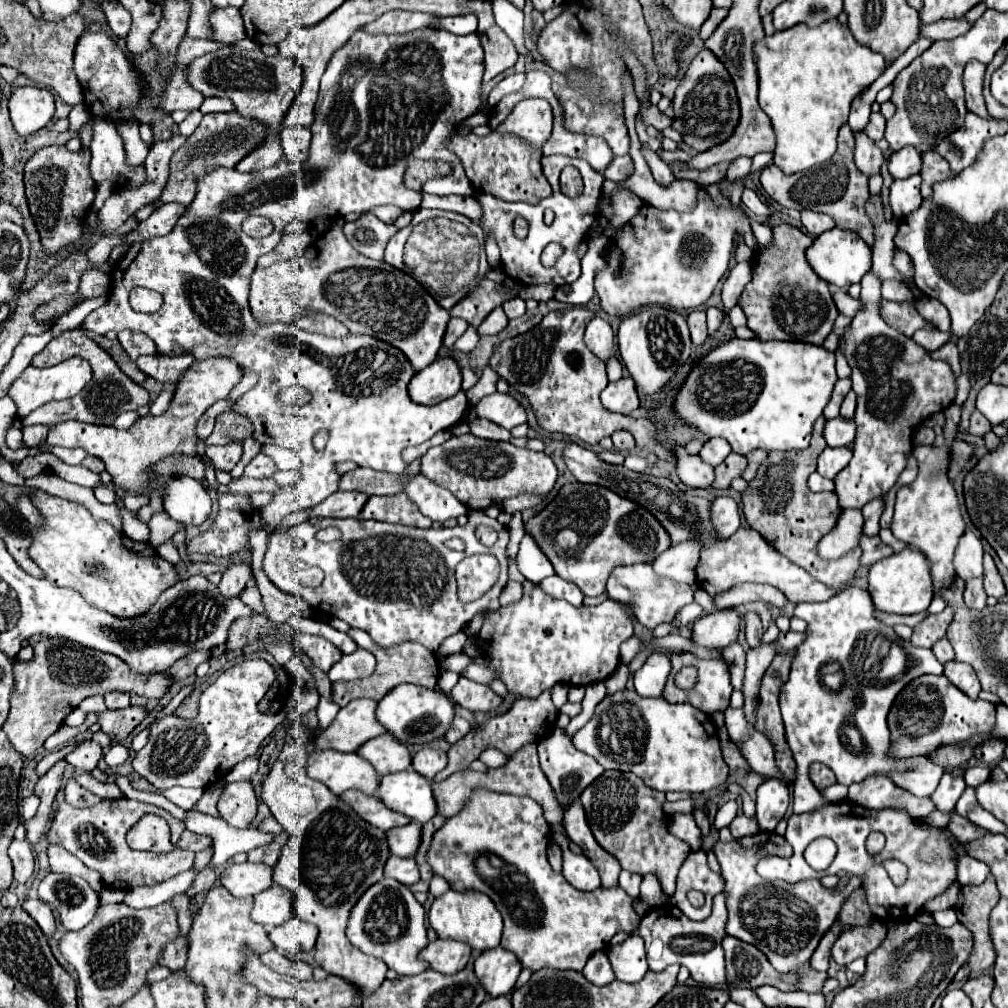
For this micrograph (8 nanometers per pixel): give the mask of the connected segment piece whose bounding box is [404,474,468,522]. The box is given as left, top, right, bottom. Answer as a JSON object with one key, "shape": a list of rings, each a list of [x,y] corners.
{"shape":[[[422,474],[414,476],[406,484],[404,492],[410,496],[412,502],[416,502],[416,506],[420,506],[424,516],[438,522],[444,522],[448,518],[458,518],[468,510],[466,506],[462,506],[462,502],[454,494],[450,494],[440,486],[434,486],[434,482],[430,482],[428,478],[422,478]]]}

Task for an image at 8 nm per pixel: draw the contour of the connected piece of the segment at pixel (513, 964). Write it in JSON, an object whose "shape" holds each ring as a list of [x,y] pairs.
{"shape":[[[500,946],[488,950],[486,954],[480,954],[474,962],[474,974],[490,998],[512,992],[520,970],[522,966],[518,958]]]}

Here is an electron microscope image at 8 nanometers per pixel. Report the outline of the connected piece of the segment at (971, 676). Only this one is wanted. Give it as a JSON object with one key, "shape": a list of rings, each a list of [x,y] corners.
{"shape":[[[950,660],[944,664],[944,676],[954,682],[956,688],[960,688],[964,694],[968,694],[970,698],[978,698],[978,692],[982,690],[980,688],[980,682],[972,670],[970,664],[962,664],[958,660]]]}

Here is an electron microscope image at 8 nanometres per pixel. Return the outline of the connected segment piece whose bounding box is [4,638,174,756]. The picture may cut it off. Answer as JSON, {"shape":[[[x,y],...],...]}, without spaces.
{"shape":[[[44,638],[34,644],[34,658],[30,662],[14,662],[14,692],[10,698],[10,714],[4,724],[6,736],[12,742],[12,746],[16,748],[16,752],[20,752],[22,756],[32,756],[34,752],[38,752],[44,746],[46,738],[52,736],[62,726],[62,722],[70,714],[70,710],[74,710],[84,698],[94,696],[94,694],[106,694],[106,692],[136,692],[138,696],[160,700],[170,690],[172,684],[174,684],[174,680],[166,672],[164,674],[162,672],[136,674],[128,668],[126,662],[122,662],[114,654],[78,646],[78,644],[74,644],[70,640],[62,640],[62,638]]]}

